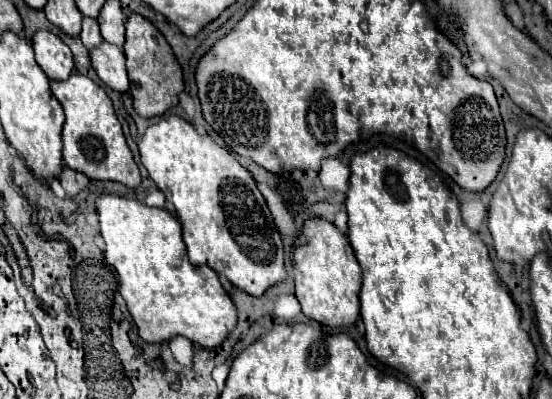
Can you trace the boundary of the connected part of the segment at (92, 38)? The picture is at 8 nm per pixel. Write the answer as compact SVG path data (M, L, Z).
M83 18L83 28L81 28L81 40L85 44L85 48L95 48L97 44L101 44L101 34L99 34L99 24L95 18Z

